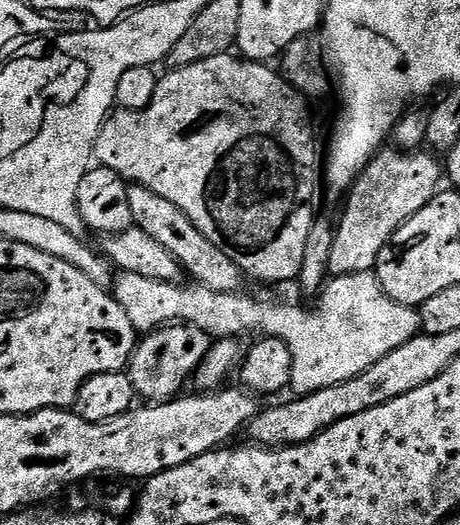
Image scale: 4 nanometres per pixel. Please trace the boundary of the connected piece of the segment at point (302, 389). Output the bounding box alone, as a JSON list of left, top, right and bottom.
[110,271,420,396]

